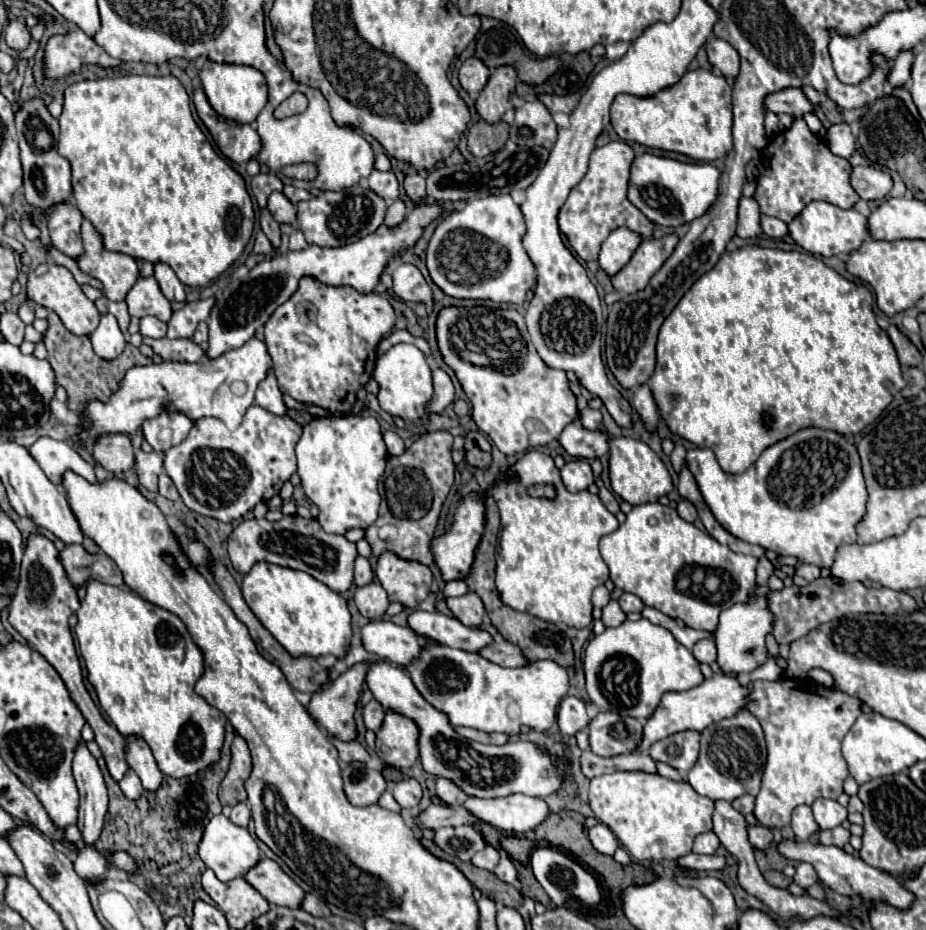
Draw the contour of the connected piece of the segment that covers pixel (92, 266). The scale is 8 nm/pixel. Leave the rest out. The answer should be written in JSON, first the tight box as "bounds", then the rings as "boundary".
{"bounds":[77,220,139,300],"boundary":[[[83,220],[81,224],[81,238],[83,254],[77,258],[79,268],[103,282],[105,296],[109,300],[125,300],[127,292],[139,278],[137,262],[127,254],[105,250],[99,232],[93,228],[89,220]]]}

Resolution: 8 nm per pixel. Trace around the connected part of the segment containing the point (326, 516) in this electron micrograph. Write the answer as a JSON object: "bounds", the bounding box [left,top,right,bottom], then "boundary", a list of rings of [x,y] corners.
{"bounds":[295,416,389,534],"boundary":[[[373,416],[313,418],[303,426],[295,452],[301,486],[319,508],[317,520],[327,532],[345,534],[351,528],[367,528],[377,520],[381,502],[377,484],[389,454],[379,422]]]}

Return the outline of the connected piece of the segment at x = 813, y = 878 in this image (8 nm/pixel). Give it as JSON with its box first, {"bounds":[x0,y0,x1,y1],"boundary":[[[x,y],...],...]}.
{"bounds":[793,862,819,888],"boundary":[[[799,862],[797,864],[797,872],[793,876],[793,882],[799,884],[799,886],[803,886],[803,888],[809,888],[809,886],[817,884],[819,878],[817,878],[817,872],[813,870],[813,866],[809,866],[807,862]]]}

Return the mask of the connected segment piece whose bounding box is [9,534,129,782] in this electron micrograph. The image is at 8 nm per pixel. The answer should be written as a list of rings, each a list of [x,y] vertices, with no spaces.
[[[39,534],[29,538],[29,542],[25,546],[23,564],[21,564],[19,586],[17,586],[17,592],[15,592],[15,596],[11,600],[9,622],[59,672],[59,676],[63,678],[63,682],[65,682],[71,698],[75,700],[75,704],[83,712],[87,724],[95,732],[95,742],[99,744],[99,748],[103,752],[103,758],[107,762],[109,774],[113,776],[115,782],[119,782],[123,778],[123,774],[129,770],[129,766],[125,762],[125,752],[123,752],[125,750],[125,742],[123,742],[123,736],[119,734],[119,730],[115,726],[111,726],[101,716],[101,712],[93,704],[93,700],[91,700],[91,696],[89,696],[89,692],[87,692],[87,688],[83,684],[79,658],[75,654],[75,646],[73,646],[69,622],[67,622],[69,616],[79,608],[79,598],[77,598],[77,590],[67,580],[65,570],[59,564],[57,554],[59,552],[57,552],[57,548],[53,546],[51,540],[47,540],[47,538],[39,536]]]

